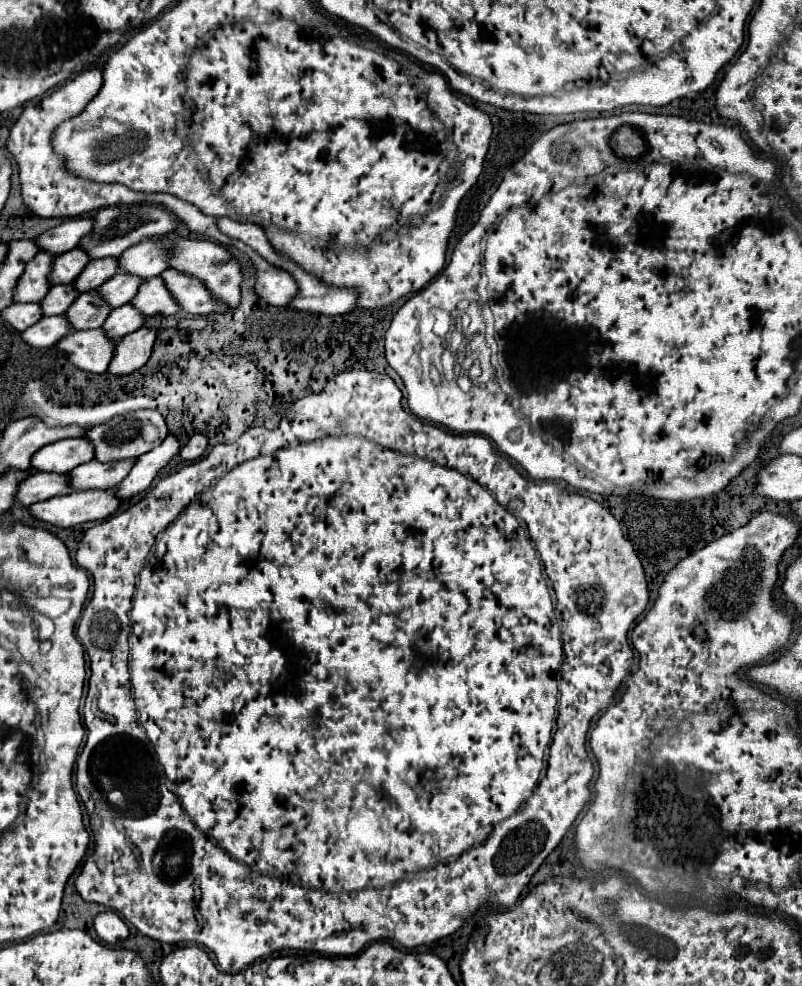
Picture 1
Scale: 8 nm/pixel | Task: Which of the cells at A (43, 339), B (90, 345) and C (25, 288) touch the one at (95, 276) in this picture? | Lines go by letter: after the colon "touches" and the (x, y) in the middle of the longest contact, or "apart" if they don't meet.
A: apart
B: apart
C: apart

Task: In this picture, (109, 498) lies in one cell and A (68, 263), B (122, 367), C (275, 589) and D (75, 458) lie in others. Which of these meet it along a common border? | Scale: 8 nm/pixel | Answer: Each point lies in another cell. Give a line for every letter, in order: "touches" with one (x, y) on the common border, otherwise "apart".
A: apart
B: apart
C: touches (105, 519)
D: apart

